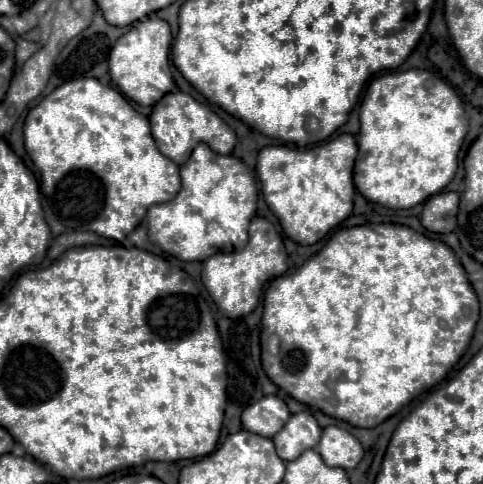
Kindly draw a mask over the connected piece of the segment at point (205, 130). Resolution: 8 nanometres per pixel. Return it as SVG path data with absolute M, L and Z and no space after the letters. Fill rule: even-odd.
M170 92L168 96L164 96L164 100L154 104L150 124L158 150L176 164L184 164L200 142L206 142L214 152L220 154L230 154L236 146L234 130L214 110L210 110L206 104L194 100L190 94L184 92Z

